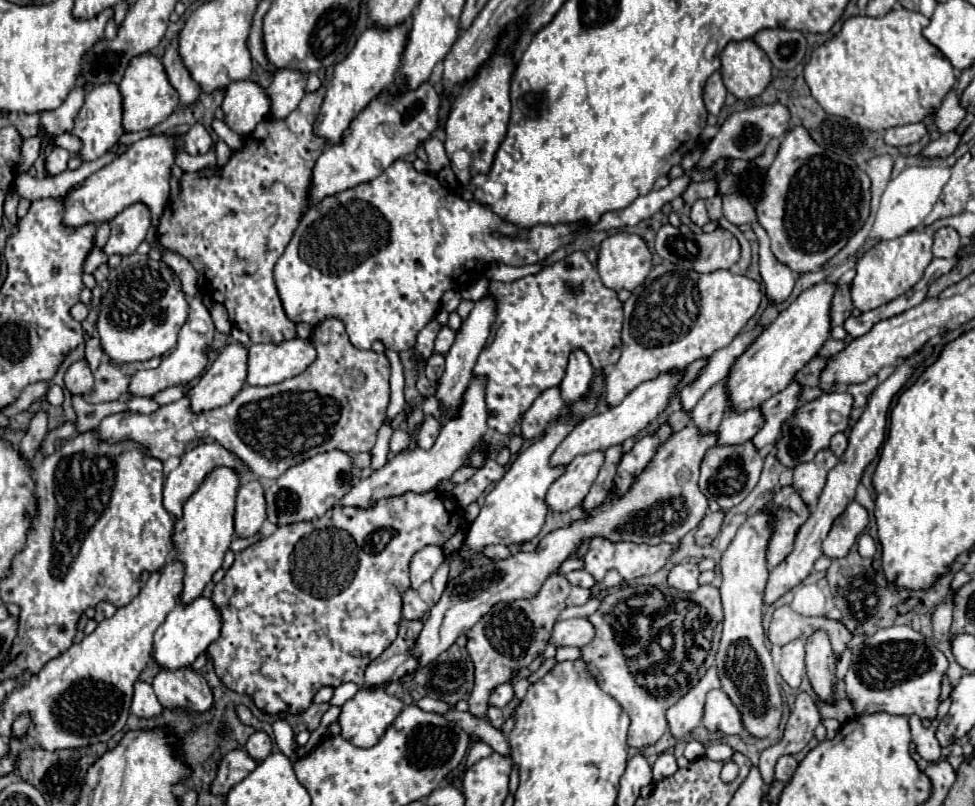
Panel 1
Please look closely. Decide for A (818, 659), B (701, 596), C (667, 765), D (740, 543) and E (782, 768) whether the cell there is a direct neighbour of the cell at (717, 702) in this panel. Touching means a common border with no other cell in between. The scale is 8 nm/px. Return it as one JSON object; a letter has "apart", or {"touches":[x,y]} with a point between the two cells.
{"A":"apart","B":"apart","C":"apart","D":{"touches":[734,706]},"E":"apart"}

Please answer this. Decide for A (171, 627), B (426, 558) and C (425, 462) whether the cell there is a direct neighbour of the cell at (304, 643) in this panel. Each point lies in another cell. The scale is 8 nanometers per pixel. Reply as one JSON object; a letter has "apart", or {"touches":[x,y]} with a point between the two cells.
{"A":{"touches":[221,622]},"B":{"touches":[414,554]},"C":{"touches":[387,497]}}

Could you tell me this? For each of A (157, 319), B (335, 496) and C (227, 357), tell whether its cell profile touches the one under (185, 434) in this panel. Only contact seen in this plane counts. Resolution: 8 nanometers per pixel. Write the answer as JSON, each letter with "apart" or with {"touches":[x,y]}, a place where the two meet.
{"A":"apart","B":{"touches":[309,458]},"C":{"touches":[213,408]}}

